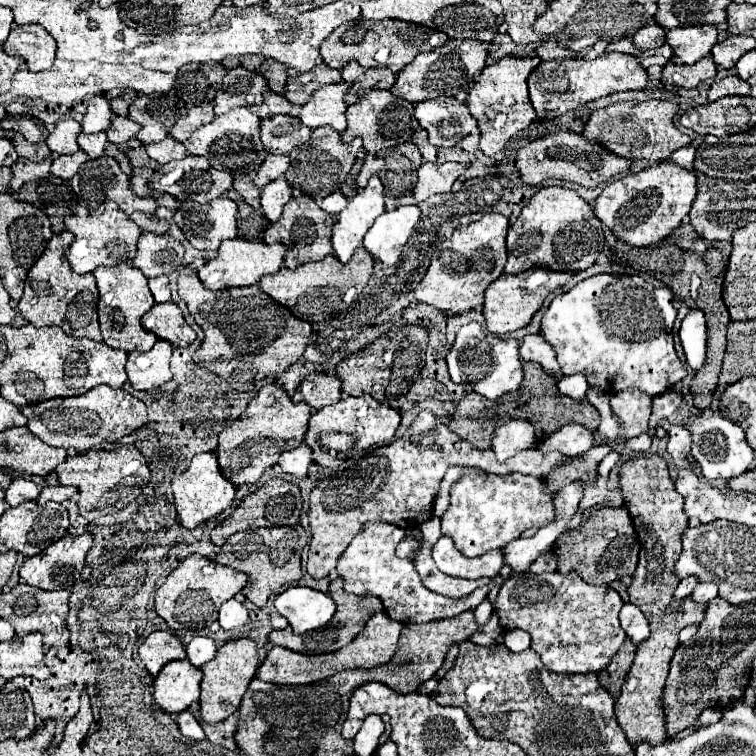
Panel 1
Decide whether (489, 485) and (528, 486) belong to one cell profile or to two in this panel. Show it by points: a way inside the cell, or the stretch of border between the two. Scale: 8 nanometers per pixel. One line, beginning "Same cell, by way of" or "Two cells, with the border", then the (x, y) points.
Same cell, by way of (509, 488)

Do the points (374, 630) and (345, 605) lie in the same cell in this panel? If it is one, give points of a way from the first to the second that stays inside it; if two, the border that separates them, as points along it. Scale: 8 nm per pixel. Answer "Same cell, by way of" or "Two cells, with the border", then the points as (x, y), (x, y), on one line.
Two cells, with the border (276, 645), (304, 654), (337, 652), (346, 646), (348, 642), (356, 638), (364, 629), (364, 626), (366, 626), (366, 622), (374, 614), (384, 611)

